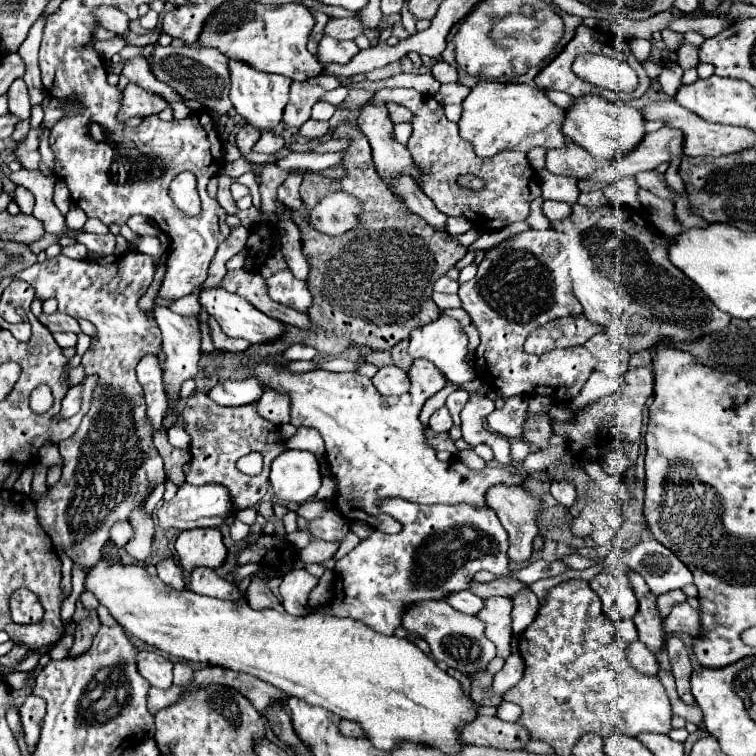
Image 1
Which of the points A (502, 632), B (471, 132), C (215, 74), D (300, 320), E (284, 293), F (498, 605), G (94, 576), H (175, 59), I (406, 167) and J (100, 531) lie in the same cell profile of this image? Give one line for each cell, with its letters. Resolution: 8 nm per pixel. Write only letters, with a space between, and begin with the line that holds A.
A F
B
C H
D
E
G
I
J

